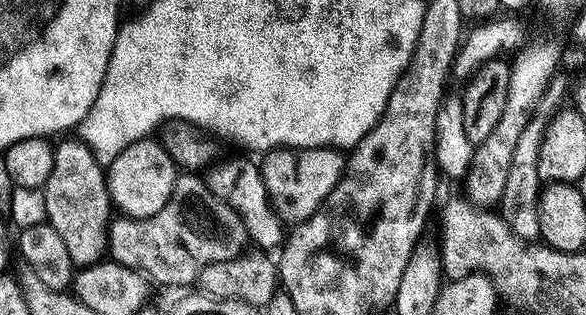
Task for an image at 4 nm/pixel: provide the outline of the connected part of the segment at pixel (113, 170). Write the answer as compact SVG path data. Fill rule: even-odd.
M143 140L128 144L116 156L116 160L108 163L106 170L106 187L110 193L110 201L118 206L127 218L147 218L156 216L164 204L174 194L174 181L180 177L179 167L164 152L162 143L157 140Z

